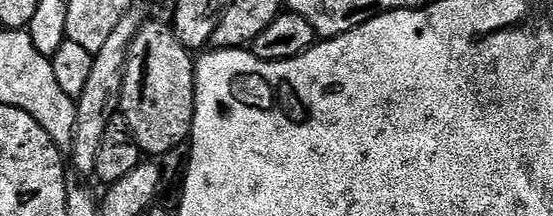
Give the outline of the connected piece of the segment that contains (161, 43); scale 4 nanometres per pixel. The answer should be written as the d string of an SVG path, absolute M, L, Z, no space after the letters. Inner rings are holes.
M147 20L132 39L126 56L126 70L122 80L122 103L120 115L128 123L130 134L143 154L150 159L160 159L172 147L180 147L190 140L194 126L194 67L191 50L184 48L176 39L173 28L162 21Z

